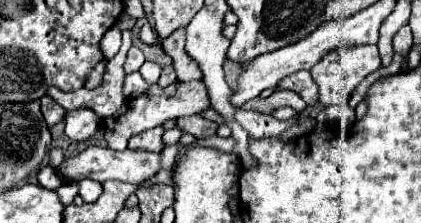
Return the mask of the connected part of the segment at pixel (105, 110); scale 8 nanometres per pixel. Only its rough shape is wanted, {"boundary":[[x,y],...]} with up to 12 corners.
{"boundary":[[131,32],[107,62],[95,90],[51,86],[47,94],[67,112],[89,108],[99,118],[123,106],[123,64]]}

